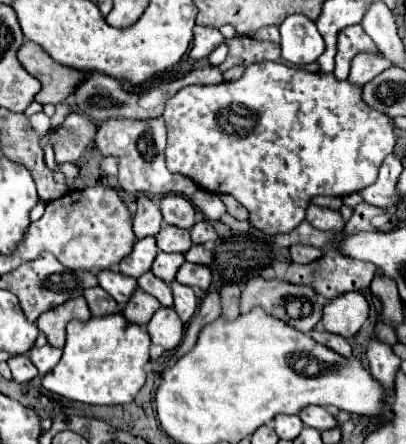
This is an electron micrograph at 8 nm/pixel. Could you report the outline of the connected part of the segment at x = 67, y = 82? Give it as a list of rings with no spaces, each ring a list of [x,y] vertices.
[[[23,42],[17,50],[17,58],[23,68],[41,82],[41,90],[35,96],[35,102],[39,104],[63,102],[73,92],[75,82],[81,80],[79,70],[69,70],[67,66],[53,62],[53,58],[49,58],[35,42]]]

